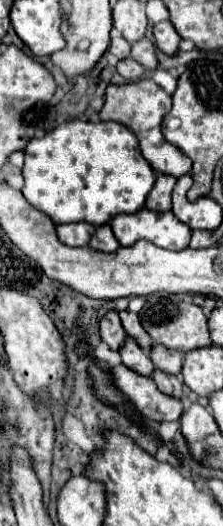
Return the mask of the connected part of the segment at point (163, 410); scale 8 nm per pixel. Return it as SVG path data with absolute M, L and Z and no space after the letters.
M125 365L113 367L111 375L115 385L131 399L131 403L137 407L143 419L161 423L161 421L177 421L181 417L183 401L161 393L157 385L151 381L151 377L137 375Z

